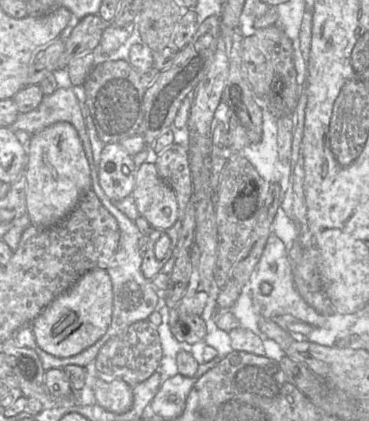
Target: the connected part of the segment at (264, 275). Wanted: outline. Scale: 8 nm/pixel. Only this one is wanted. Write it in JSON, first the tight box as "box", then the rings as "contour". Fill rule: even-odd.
{"box":[249,232,326,327],"contour":[[[272,232],[267,239],[266,246],[257,266],[250,277],[249,286],[249,295],[254,301],[254,305],[262,307],[262,315],[264,318],[273,318],[275,316],[289,314],[313,327],[324,327],[326,316],[318,313],[308,305],[298,293],[294,285],[292,266],[286,246],[282,240]],[[263,282],[269,283],[272,287],[271,292],[267,295],[262,294],[260,289]]]}

